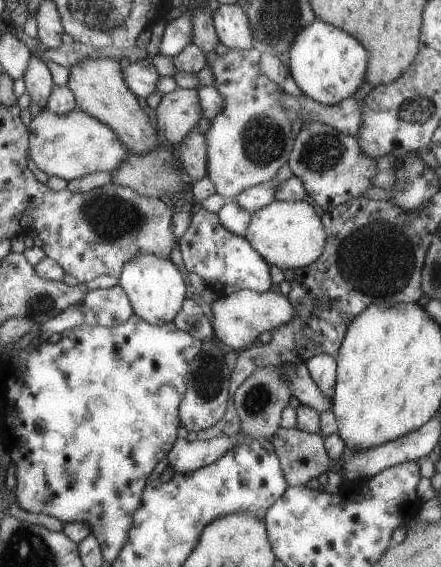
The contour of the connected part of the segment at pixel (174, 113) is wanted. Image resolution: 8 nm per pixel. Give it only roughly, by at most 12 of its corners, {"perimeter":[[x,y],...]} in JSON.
{"perimeter":[[175,88],[155,107],[168,143],[179,143],[202,109],[196,90]]}

